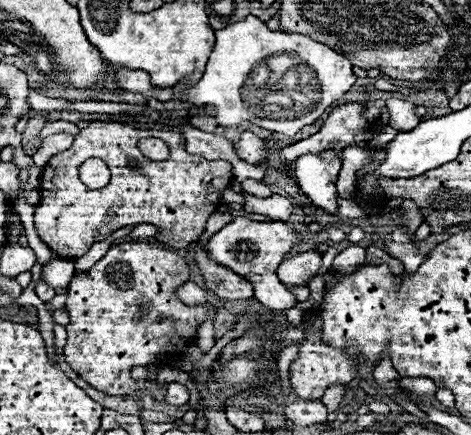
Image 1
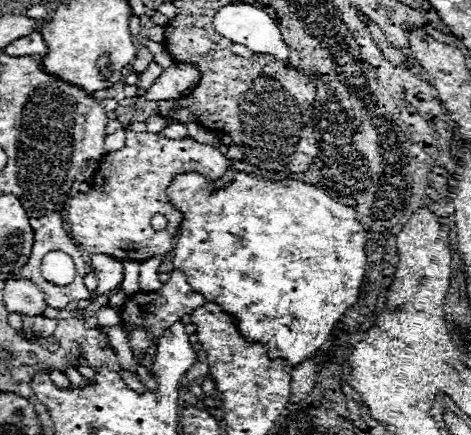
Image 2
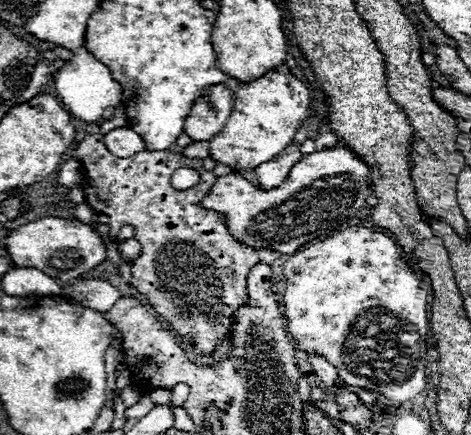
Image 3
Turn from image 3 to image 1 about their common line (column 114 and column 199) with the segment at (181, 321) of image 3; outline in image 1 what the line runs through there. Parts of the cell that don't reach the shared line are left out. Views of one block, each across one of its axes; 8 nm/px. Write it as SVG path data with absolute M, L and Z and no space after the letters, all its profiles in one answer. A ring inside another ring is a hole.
M90 120L90 124L86 128L82 128L78 134L74 134L74 144L68 150L64 150L62 154L54 154L48 160L48 164L44 166L42 176L40 176L40 196L42 198L40 198L40 206L34 212L34 226L36 226L40 240L44 244L48 244L52 248L52 252L56 252L60 258L78 258L78 256L82 256L82 252L86 254L90 250L96 236L108 236L114 230L120 230L124 226L136 226L136 224L158 226L160 234L156 234L156 240L160 240L163 245L182 249L204 232L204 224L206 224L208 216L216 210L216 206L222 200L220 192L228 190L232 186L232 180L234 180L234 174L232 174L230 162L206 160L202 156L188 154L184 150L184 136L180 132L136 130L136 128L120 124L120 122ZM146 136L154 136L154 138L160 138L166 142L166 146L170 148L168 160L156 162L156 160L146 158L138 150L138 140L146 138ZM92 156L102 158L108 164L108 168L112 170L112 180L102 190L90 190L78 178L78 164L80 164L78 160L86 160ZM110 210L116 214L116 218L112 218L108 222L106 218L108 218Z

